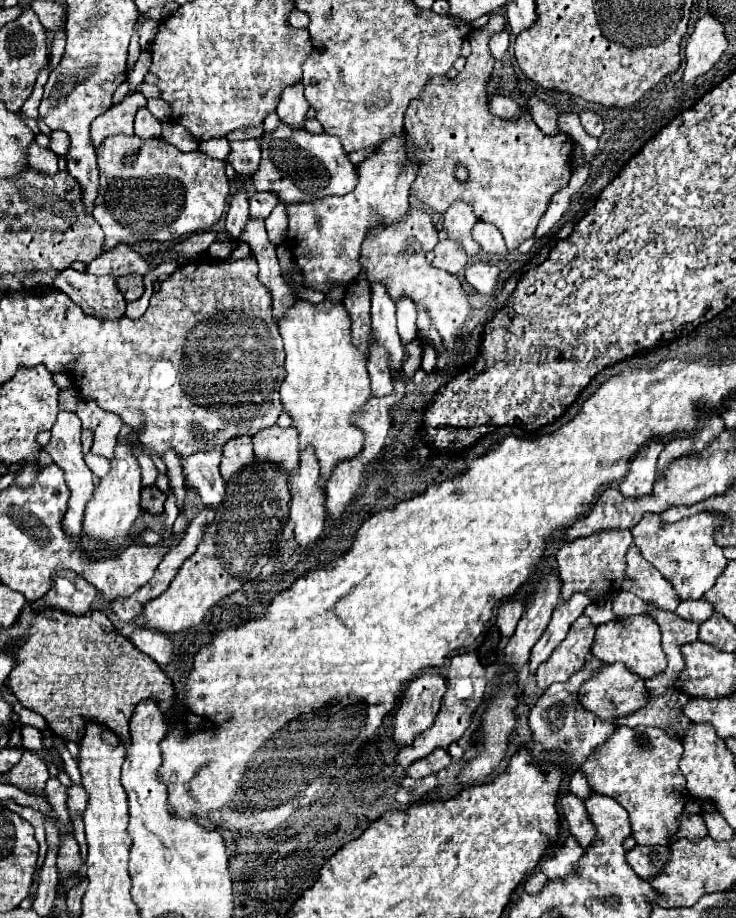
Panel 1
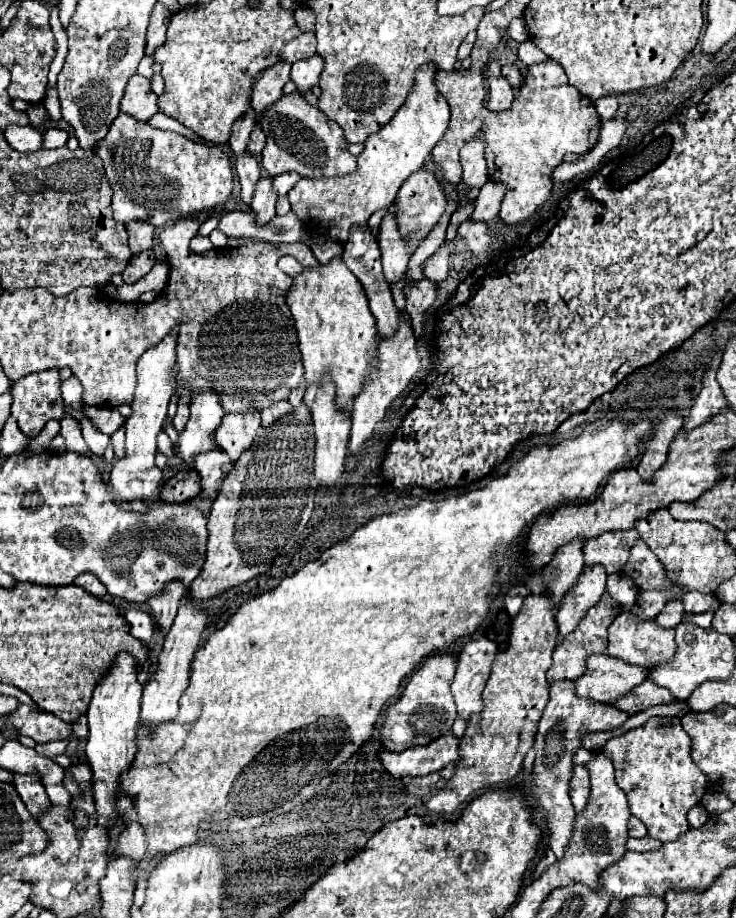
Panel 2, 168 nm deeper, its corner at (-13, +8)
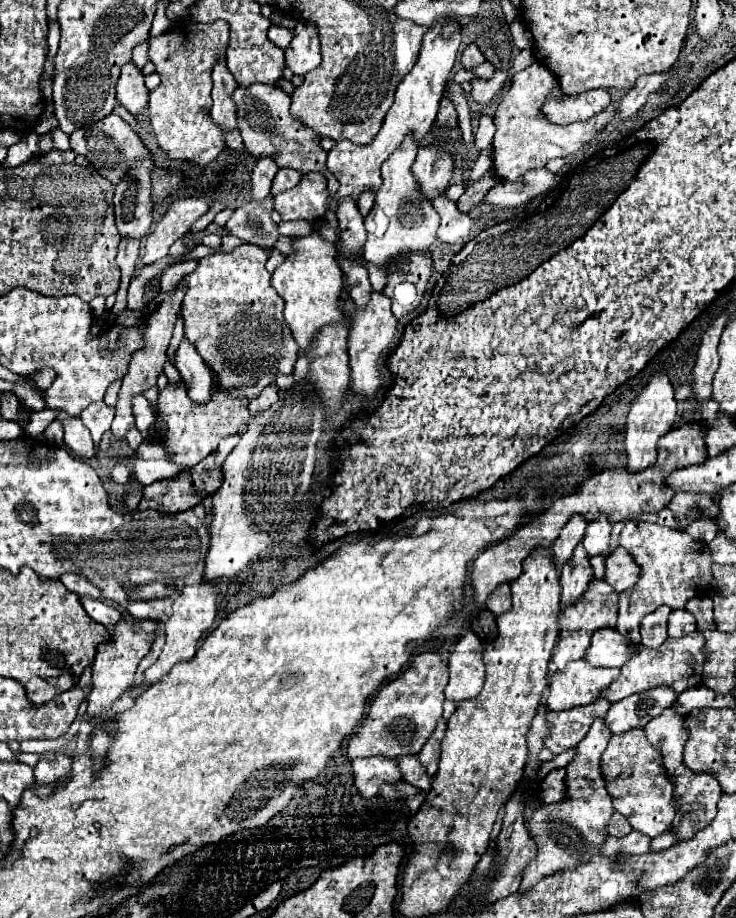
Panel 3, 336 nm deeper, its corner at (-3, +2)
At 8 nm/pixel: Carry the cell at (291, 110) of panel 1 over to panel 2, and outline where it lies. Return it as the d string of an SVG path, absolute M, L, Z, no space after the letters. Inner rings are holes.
M315 52L311 58L297 60L291 68L291 80L297 84L297 90L303 94L311 90L319 82L319 74L323 70L323 58Z

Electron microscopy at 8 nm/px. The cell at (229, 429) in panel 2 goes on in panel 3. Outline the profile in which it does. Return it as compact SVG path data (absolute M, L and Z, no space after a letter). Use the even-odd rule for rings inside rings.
M169 384L165 390L159 392L159 402L157 402L157 412L159 416L163 416L167 424L167 432L161 440L177 464L191 468L199 464L203 458L207 458L211 452L215 452L215 448L223 438L237 434L239 428L249 422L247 404L249 404L247 398L235 398L229 392L221 392L219 388L213 388L209 402L195 404L185 394L183 384L179 386Z

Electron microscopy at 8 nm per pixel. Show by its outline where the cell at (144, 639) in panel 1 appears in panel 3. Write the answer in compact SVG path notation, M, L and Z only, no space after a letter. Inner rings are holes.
M81 598L81 604L85 608L85 612L99 624L103 624L109 632L113 632L113 628L123 620L123 614L113 608L113 606L107 606L105 602L101 600L93 600L93 598Z

